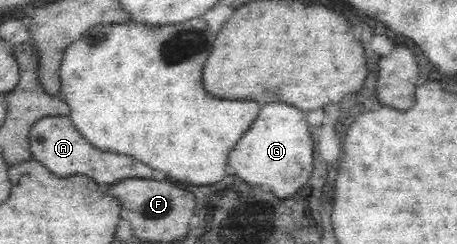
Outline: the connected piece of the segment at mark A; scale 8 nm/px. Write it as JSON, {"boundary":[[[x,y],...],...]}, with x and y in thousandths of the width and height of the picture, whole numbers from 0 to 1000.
{"boundary":[[[107,463],[103,475],[88,480],[83,496],[74,496],[61,533],[59,574],[70,652],[83,660],[127,730],[197,721],[219,762],[280,730],[363,742],[363,725],[354,709],[328,693],[322,676],[306,676],[306,660],[289,660],[289,643],[236,627],[193,586],[193,574],[160,525],[149,471],[140,463]]]}

